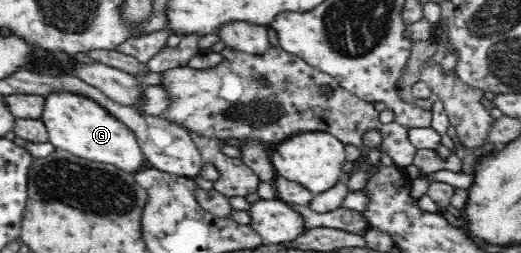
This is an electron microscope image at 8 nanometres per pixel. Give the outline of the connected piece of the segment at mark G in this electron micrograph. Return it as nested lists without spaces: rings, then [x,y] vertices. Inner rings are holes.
[[[53,91],[43,99],[41,120],[47,129],[47,142],[53,147],[85,160],[113,164],[127,172],[141,171],[148,166],[133,131],[92,98],[74,92]]]

